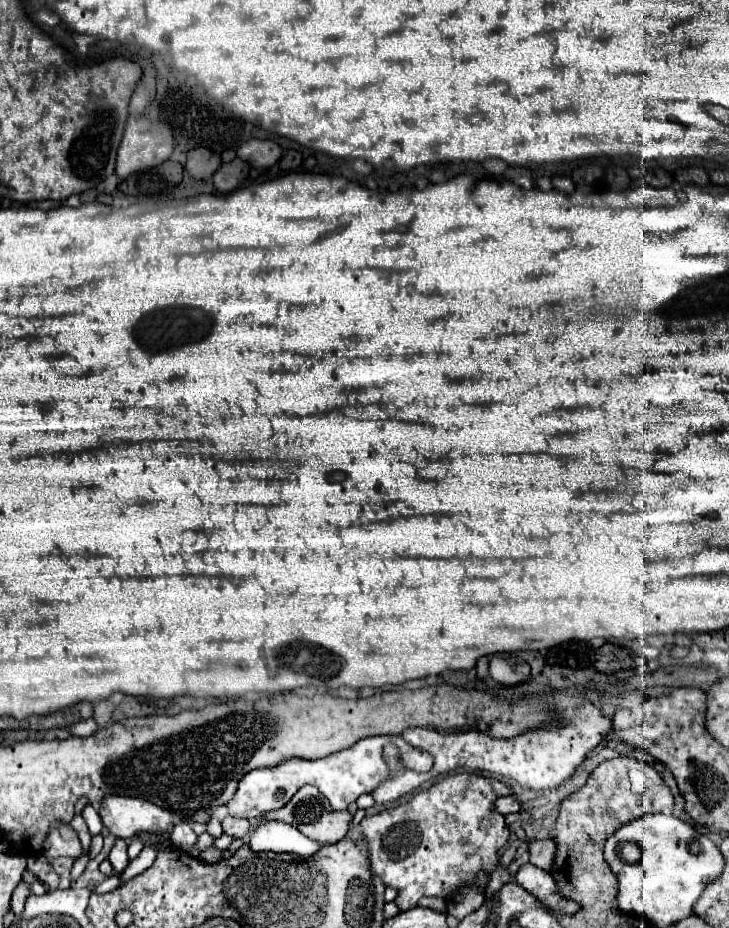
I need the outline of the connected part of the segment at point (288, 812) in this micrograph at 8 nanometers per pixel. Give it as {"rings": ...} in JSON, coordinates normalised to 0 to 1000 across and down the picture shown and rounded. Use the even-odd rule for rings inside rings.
{"rings":[[[417,846],[390,870],[384,870],[381,874],[373,874],[373,876],[362,876],[351,885],[390,885],[390,887],[406,889],[406,893],[412,893],[412,898],[417,898],[420,902],[450,911],[450,908],[464,908],[477,898],[483,878],[477,874],[469,874],[469,876],[455,874],[450,861],[433,848]]]}

